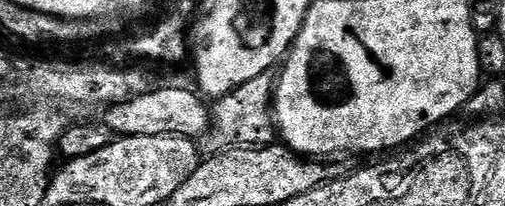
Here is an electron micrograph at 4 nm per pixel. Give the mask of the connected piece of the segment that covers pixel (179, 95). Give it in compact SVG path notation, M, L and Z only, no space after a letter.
M154 88L152 91L139 95L138 97L132 97L130 101L108 106L103 113L103 116L105 116L103 117L103 124L108 129L112 129L114 134L120 135L121 137L167 135L168 137L201 139L210 132L210 106L192 88L190 88L191 90L156 89Z

